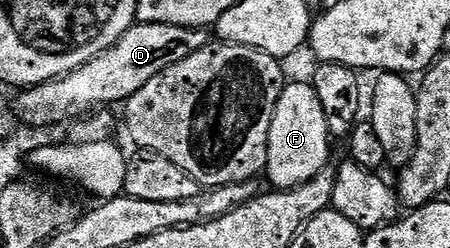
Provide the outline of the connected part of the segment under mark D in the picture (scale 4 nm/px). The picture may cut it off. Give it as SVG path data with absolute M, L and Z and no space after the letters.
M134 24L106 52L91 58L86 64L74 68L69 74L21 89L16 98L16 110L32 128L47 122L64 122L67 118L79 119L97 108L108 108L111 102L127 102L146 80L154 80L158 72L174 65L186 56L194 56L198 48L209 45L210 34L204 28L182 28L170 24Z

